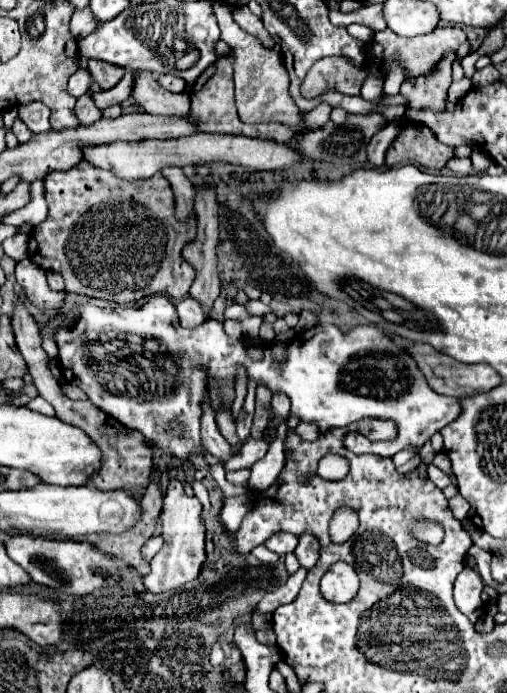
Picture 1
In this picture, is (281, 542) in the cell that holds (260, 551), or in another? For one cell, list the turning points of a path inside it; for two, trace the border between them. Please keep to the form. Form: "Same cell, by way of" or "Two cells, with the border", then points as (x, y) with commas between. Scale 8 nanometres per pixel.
Two cells, with the border (264, 545), (269, 550), (272, 550), (273, 552), (280, 554), (280, 557)

